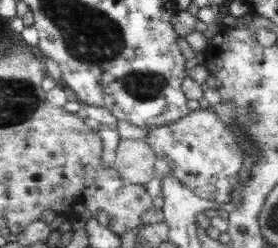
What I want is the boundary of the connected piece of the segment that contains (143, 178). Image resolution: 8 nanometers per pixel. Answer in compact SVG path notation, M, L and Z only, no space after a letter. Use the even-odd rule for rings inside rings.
M121 139L113 166L121 180L128 184L145 185L155 176L155 161L159 158L145 141Z

